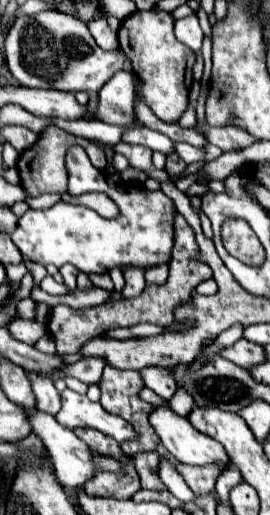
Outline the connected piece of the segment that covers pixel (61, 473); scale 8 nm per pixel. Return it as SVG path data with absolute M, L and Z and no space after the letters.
M37 407L25 409L25 411L29 411L29 423L33 427L33 433L37 433L41 437L47 451L51 453L51 459L53 459L53 465L55 465L55 471L57 471L57 479L61 481L65 491L73 491L79 485L83 485L93 475L93 471L97 471L97 469L121 471L119 461L113 461L109 457L101 457L95 451L91 451L73 431L69 431L67 427L61 427L53 415L45 415L45 411L37 411Z

